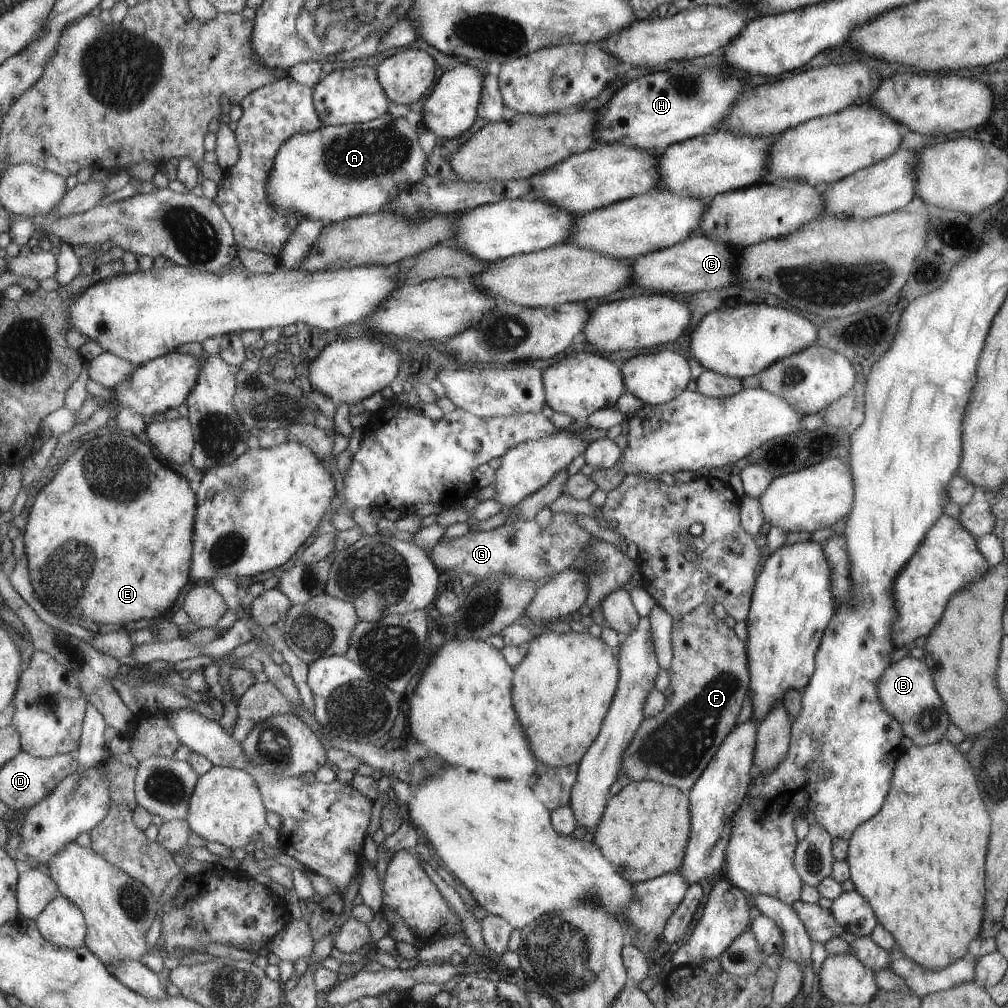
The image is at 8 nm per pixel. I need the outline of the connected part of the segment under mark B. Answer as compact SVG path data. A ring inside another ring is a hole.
M903 657L889 664L883 676L877 682L877 692L881 704L893 714L901 725L903 736L909 738L915 746L927 746L939 742L945 728L949 726L949 717L942 697L934 687L933 676L922 658Z

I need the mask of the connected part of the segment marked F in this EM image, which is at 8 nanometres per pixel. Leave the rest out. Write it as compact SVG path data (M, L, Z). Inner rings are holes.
M700 604L681 619L672 621L670 643L672 659L667 670L669 683L662 691L666 698L664 707L655 716L642 718L637 734L622 756L620 774L629 781L653 781L687 791L701 778L718 746L735 724L735 716L749 688L748 656L745 656L743 642L737 640L733 630L711 612L708 604Z

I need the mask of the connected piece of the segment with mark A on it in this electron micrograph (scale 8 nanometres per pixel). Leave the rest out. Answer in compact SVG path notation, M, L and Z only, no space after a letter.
M386 113L375 120L366 123L346 124L346 125L323 125L319 130L311 132L302 132L293 135L289 140L286 140L279 149L278 155L275 157L273 171L270 172L269 182L269 198L274 202L274 206L278 207L283 213L297 215L300 213L305 219L312 221L323 221L327 225L337 221L344 221L347 218L365 215L366 213L378 213L381 207L390 203L396 196L407 187L418 183L423 177L427 176L425 173L425 166L427 166L427 154L423 150L423 146L419 145L419 128L416 124L413 126L409 120L404 117L393 118L391 114Z

